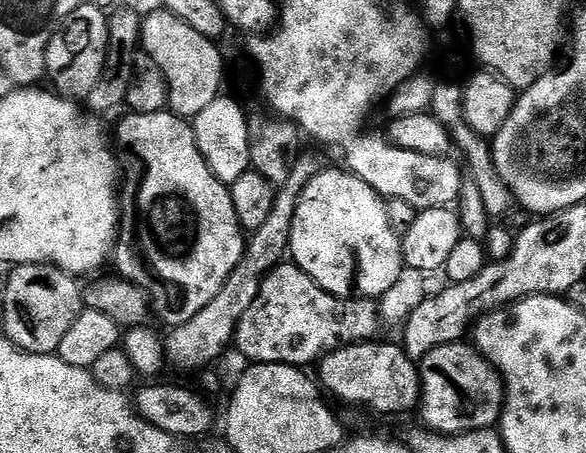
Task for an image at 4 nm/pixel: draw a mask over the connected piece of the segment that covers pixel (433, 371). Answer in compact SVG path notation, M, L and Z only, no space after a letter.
M474 344L442 345L418 362L422 424L435 433L472 433L498 426L503 416L505 386L498 369Z

